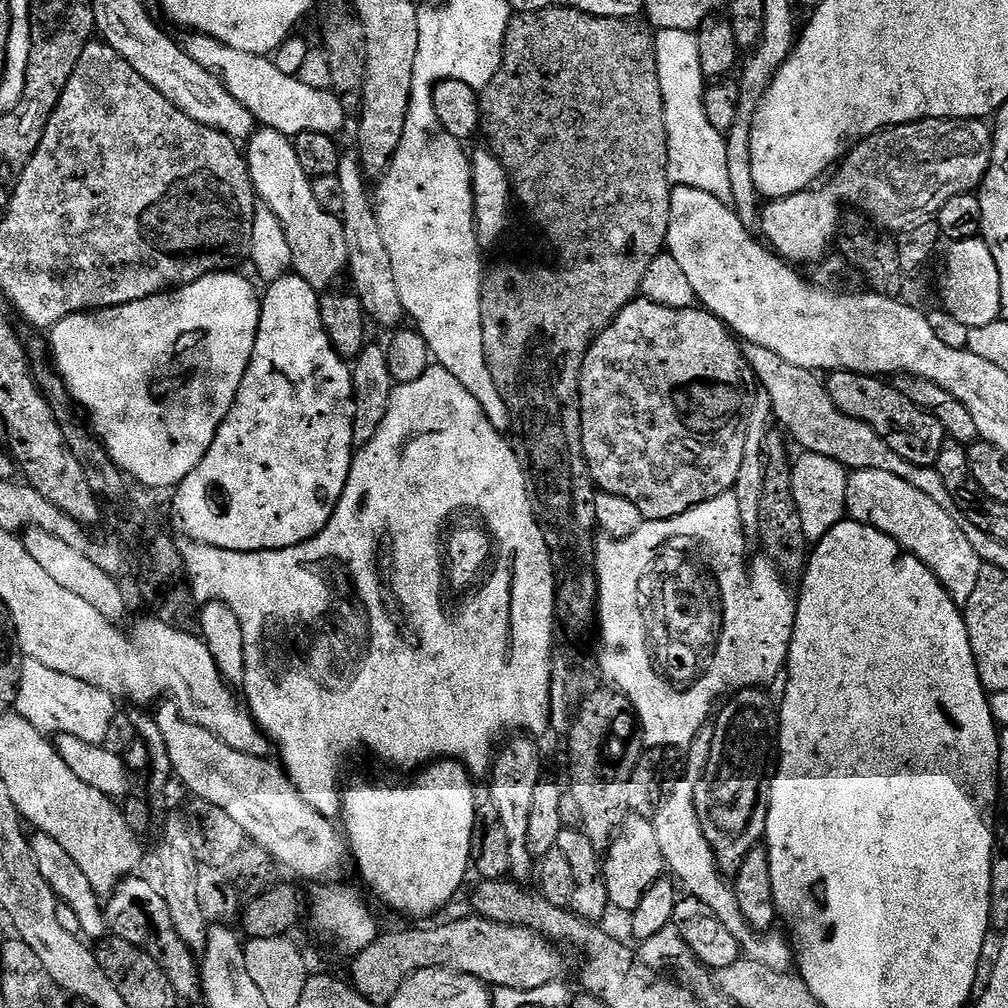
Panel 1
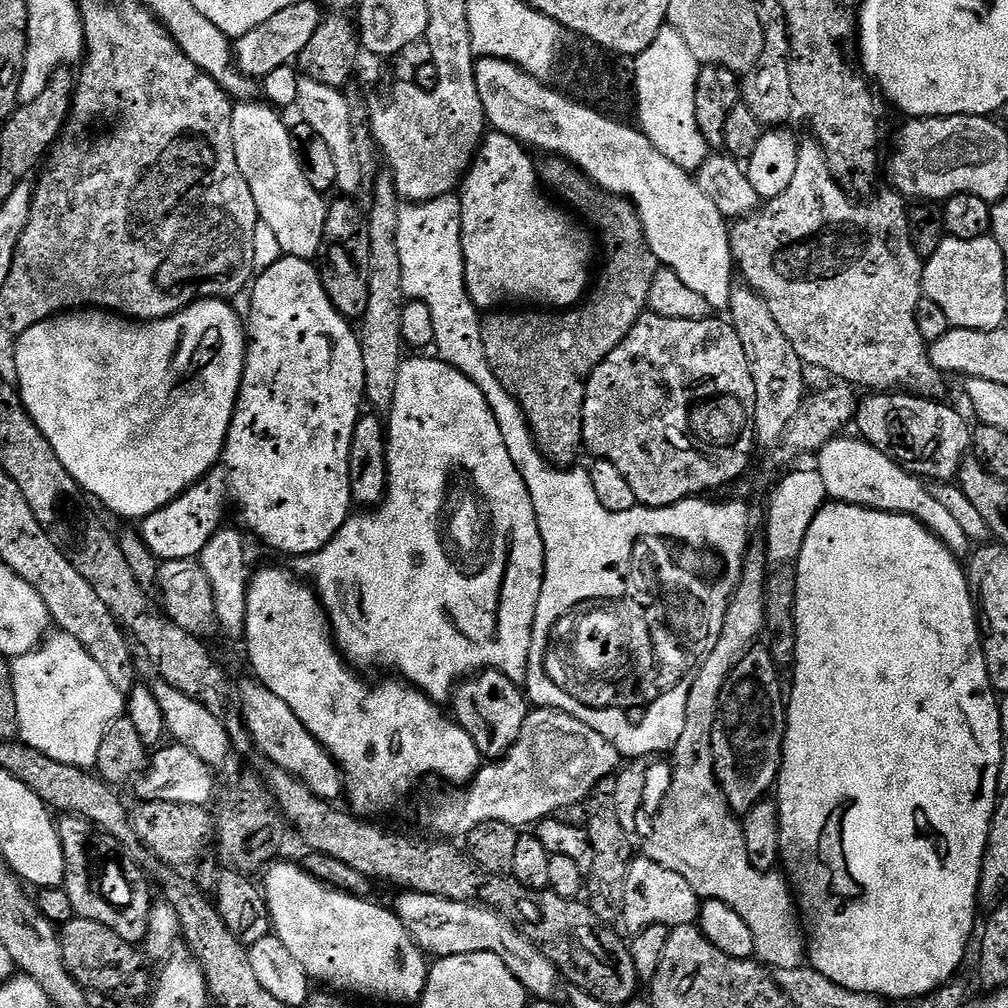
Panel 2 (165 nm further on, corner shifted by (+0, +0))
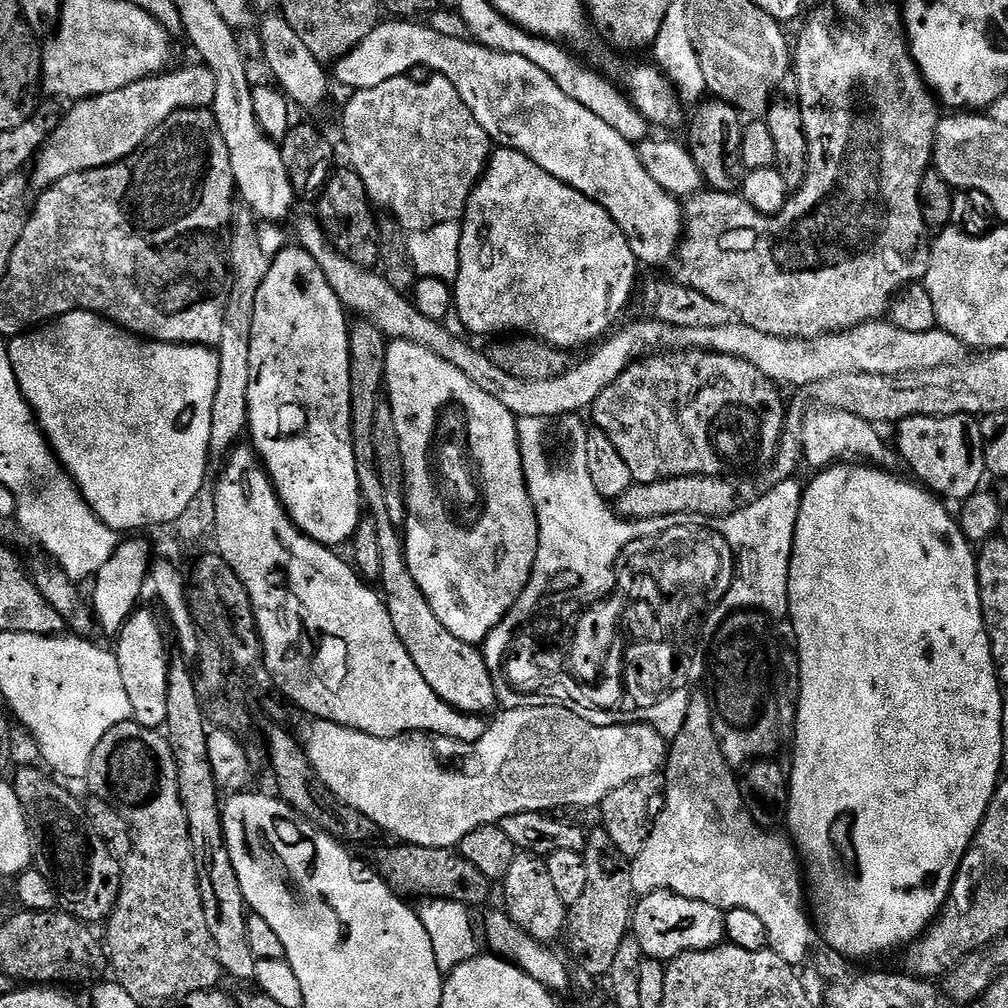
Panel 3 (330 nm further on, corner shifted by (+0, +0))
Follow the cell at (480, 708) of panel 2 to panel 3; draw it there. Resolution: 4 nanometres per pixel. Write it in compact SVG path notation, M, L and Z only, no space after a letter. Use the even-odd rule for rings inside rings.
M361 319L359 323L348 334L352 445L362 500L367 511L368 508L372 511L370 519L377 526L382 559L379 583L390 622L394 622L398 638L402 638L410 658L414 658L414 666L418 666L418 674L426 678L430 690L434 690L434 694L438 694L438 698L442 698L451 708L471 716L483 717L488 714L484 712L495 713L498 708L496 687L484 661L484 653L477 645L462 642L462 638L454 638L454 634L450 634L450 630L438 622L438 614L434 614L426 594L422 594L418 582L414 582L414 574L410 574L401 529L390 518L390 510L386 510L386 494L382 490L382 478L378 478L378 454L374 448L374 418L378 415L378 406L386 392L384 375L390 340L368 319Z

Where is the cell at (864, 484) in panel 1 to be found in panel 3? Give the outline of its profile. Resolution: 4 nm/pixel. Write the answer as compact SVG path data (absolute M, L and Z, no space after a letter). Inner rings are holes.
M823 406L809 411L804 417L802 426L802 446L804 447L803 463L812 467L812 470L831 468L832 465L855 458L860 462L875 462L885 469L895 469L898 464L898 456L891 447L884 445L884 440L879 436L877 425L868 420L858 418L849 412L843 412L837 408L825 408Z

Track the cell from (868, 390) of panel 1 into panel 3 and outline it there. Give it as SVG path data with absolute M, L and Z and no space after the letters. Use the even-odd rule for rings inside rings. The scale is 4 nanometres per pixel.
M911 416L899 421L895 425L896 444L895 451L899 459L908 463L908 468L913 472L911 475L929 492L945 501L963 502L981 491L983 480L986 480L984 467L984 443L980 433L980 420L975 416Z

